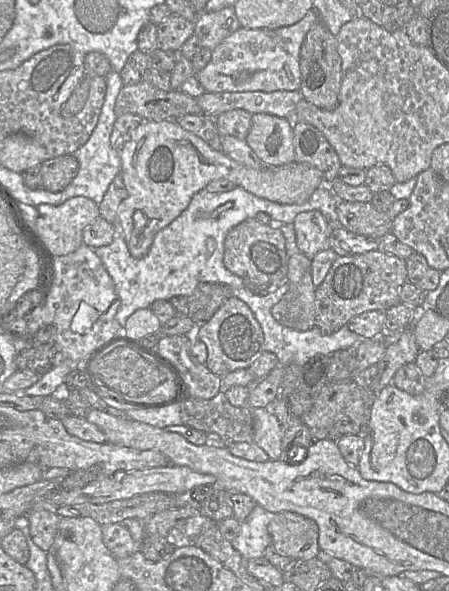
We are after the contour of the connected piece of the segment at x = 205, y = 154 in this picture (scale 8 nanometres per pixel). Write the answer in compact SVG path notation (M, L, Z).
M176 120L144 121L135 129L130 140L120 150L119 156L127 197L120 203L117 211L118 234L123 236L130 254L137 259L148 253L156 234L188 207L192 197L214 180L228 180L259 198L287 205L305 203L316 189L324 185L322 172L306 163L293 161L260 170L248 168L230 159L221 150L212 149L201 138L181 128Z

